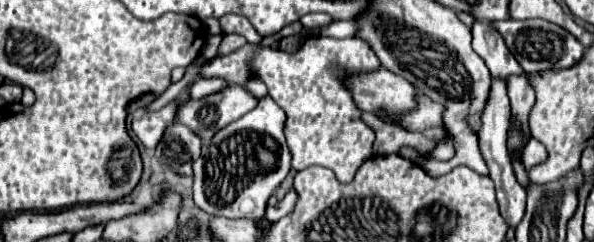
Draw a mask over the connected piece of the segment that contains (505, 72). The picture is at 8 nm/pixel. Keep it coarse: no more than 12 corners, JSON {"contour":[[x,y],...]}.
{"contour":[[475,20],[473,50],[495,78],[523,68],[491,24]]}

